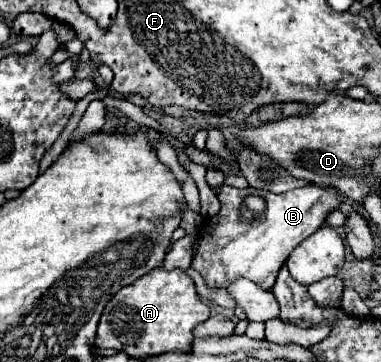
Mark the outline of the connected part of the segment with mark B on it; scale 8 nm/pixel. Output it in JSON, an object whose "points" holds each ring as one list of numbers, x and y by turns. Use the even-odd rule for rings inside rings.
{"points":[[222,185,218,191,218,199,220,199,220,211,214,217,208,217,202,225,202,231,198,233,198,247,192,259,192,267,204,277,208,287,226,287,234,277,246,277,250,281,254,281,258,287,262,289,272,289,276,275,280,271,280,267,284,265,284,261,288,259,290,251,306,237,310,237,328,217,328,213,340,209,342,203,342,195,334,189,334,187,320,187,320,185,308,185,302,189,292,189,286,193,270,193,270,191,252,191,252,187,248,189,236,189,230,185],[248,195,260,195,266,201,266,209,262,215,252,217,252,219,244,219,242,207,244,207,244,199]]}

